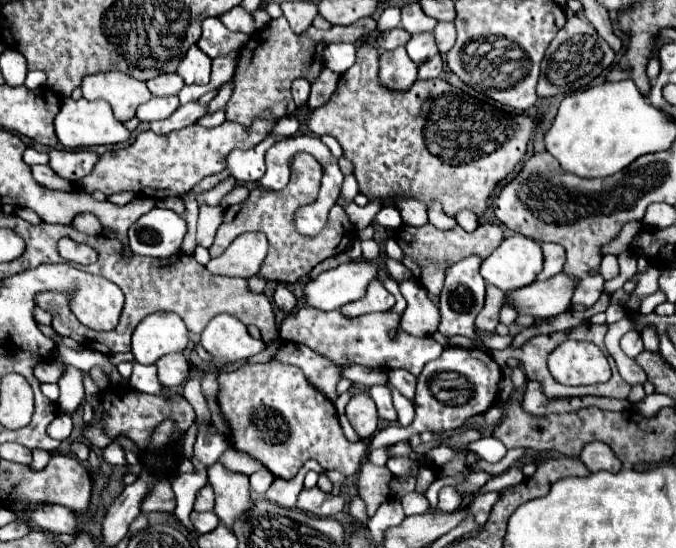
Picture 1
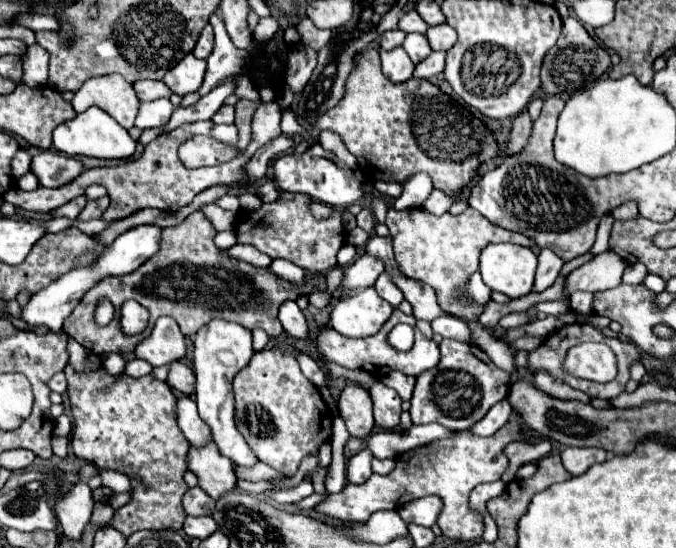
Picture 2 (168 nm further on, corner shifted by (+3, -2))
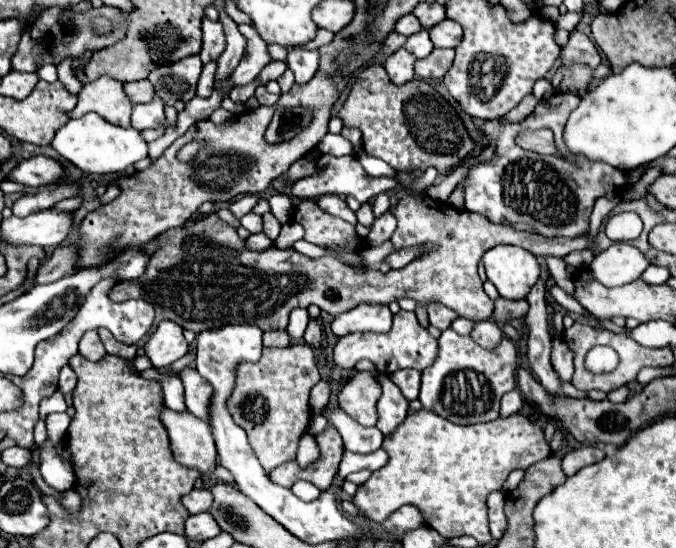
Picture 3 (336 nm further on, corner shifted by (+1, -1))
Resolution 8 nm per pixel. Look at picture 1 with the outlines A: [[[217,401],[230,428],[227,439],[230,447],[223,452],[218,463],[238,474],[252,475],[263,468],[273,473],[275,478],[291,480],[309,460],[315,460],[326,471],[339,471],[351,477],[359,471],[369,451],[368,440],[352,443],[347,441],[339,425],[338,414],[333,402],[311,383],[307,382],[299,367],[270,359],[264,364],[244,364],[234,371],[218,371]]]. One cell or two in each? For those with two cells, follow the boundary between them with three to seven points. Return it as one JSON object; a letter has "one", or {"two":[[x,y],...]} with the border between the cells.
{"A":{"two":[[230,447],[232,446],[255,458],[263,467]]}}

